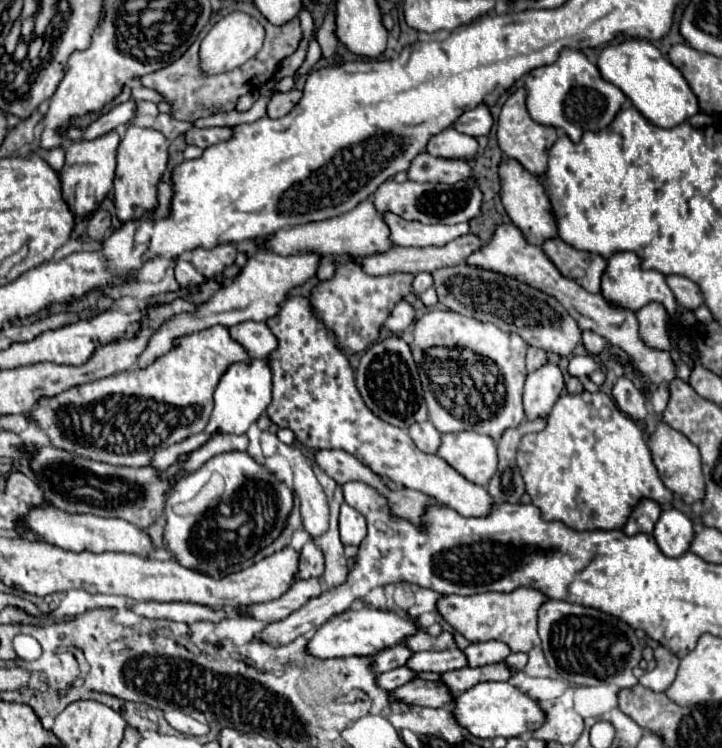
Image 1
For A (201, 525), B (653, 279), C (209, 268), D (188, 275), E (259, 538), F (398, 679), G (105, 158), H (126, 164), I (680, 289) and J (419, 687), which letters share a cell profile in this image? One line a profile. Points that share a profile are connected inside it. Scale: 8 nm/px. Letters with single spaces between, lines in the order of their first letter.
A E
B
C
D
F
G
H
I
J

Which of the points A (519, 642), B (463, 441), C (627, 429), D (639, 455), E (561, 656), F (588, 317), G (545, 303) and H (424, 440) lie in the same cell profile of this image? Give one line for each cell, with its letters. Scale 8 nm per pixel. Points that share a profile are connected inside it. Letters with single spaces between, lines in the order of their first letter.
A
B
C D
E
F
G
H

